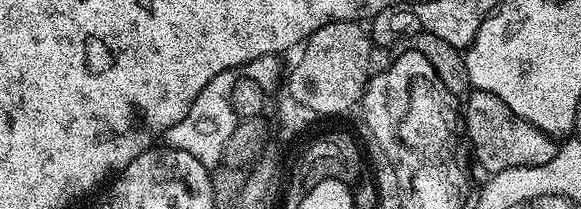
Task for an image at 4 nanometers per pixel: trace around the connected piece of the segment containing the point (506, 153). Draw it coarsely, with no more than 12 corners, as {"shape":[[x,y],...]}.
{"shape":[[466,95],[467,138],[488,175],[549,166],[552,135],[497,96]]}

